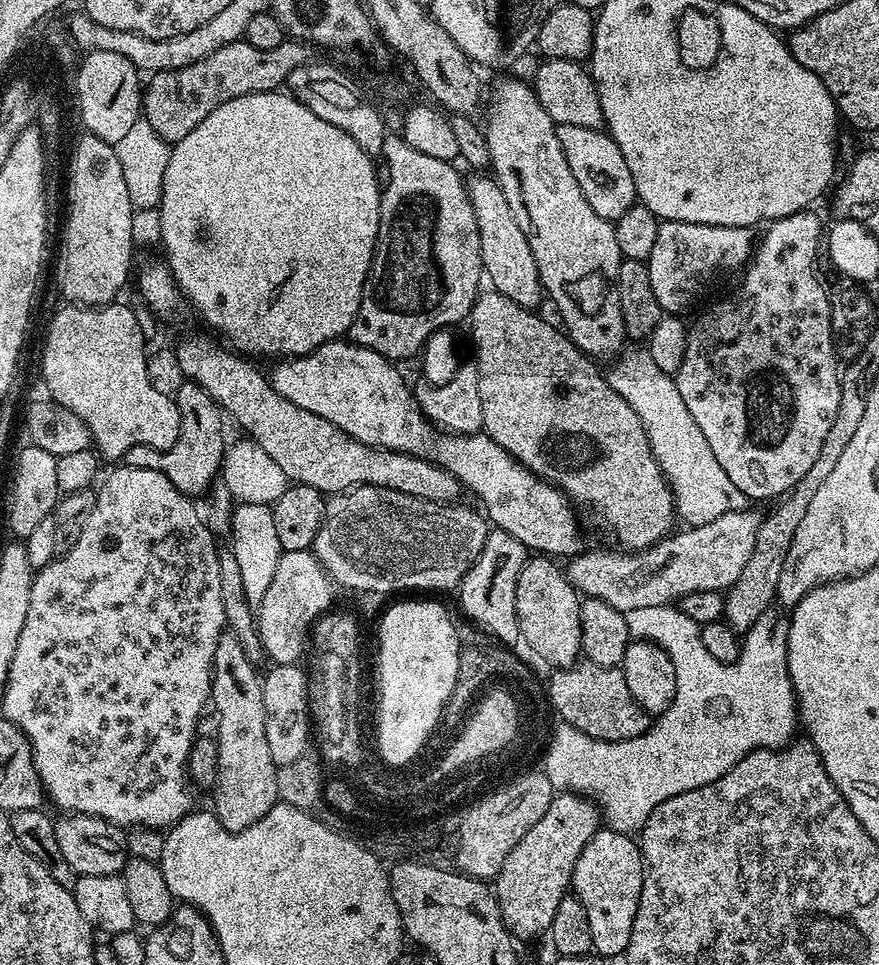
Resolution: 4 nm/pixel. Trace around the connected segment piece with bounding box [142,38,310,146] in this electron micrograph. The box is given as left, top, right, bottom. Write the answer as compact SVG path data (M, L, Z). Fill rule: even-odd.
M285 38L282 46L274 46L274 50L258 50L258 46L250 46L248 40L235 40L230 46L222 46L222 50L214 50L214 54L206 54L200 62L182 66L176 70L151 73L152 80L142 88L142 116L169 146L176 144L210 110L218 110L222 102L230 102L230 98L242 98L242 94L262 94L275 92L287 81L288 75L298 66L309 63L309 49L299 40Z

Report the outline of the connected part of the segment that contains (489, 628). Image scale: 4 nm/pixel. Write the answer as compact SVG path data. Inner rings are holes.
M493 527L478 558L468 567L458 585L460 608L468 615L465 617L481 632L505 646L515 645L515 640L521 639L516 613L516 579L528 559L529 549L518 542L518 538L514 538L506 530Z

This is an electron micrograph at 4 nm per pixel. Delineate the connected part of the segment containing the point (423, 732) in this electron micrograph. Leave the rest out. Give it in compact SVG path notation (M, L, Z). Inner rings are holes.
M404 600L401 602L401 604L392 604L389 606L388 609L384 612L384 617L380 620L380 653L376 656L376 684L378 687L380 687L380 709L376 712L376 748L378 751L380 751L380 756L382 759L385 760L386 763L392 764L393 769L398 769L403 766L403 763L406 761L406 759L409 759L411 757L412 753L417 753L418 751L423 750L423 742L426 738L429 737L431 732L437 731L438 725L436 723L439 722L440 716L442 720L442 713L447 709L448 706L448 700L451 698L451 692L454 690L455 686L455 679L458 678L458 674L460 673L460 643L458 642L458 634L456 633L456 624L454 623L454 620L451 620L450 617L448 617L448 612L446 609L443 608L440 604L435 604L432 600Z

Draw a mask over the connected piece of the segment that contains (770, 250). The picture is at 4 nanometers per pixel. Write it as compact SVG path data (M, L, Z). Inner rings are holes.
M812 210L795 212L786 218L771 221L763 229L764 237L761 240L759 237L743 269L744 277L741 278L740 285L725 300L718 301L709 312L704 312L696 321L691 321L686 342L686 358L682 358L682 366L674 377L678 394L682 394L682 402L686 402L686 410L690 410L694 422L698 422L698 430L702 430L706 442L710 442L710 450L714 450L714 458L718 458L722 470L726 470L730 482L734 482L734 486L738 486L738 490L746 494L752 502L756 500L772 502L795 488L802 474L806 474L806 470L814 466L818 458L818 450L822 450L822 442L826 442L826 434L834 422L834 414L838 414L841 369L838 364L836 368L838 353L831 332L828 289L821 273L816 273L816 251L819 248L821 251L822 248L822 228L820 232L820 220L814 213L815 211Z

